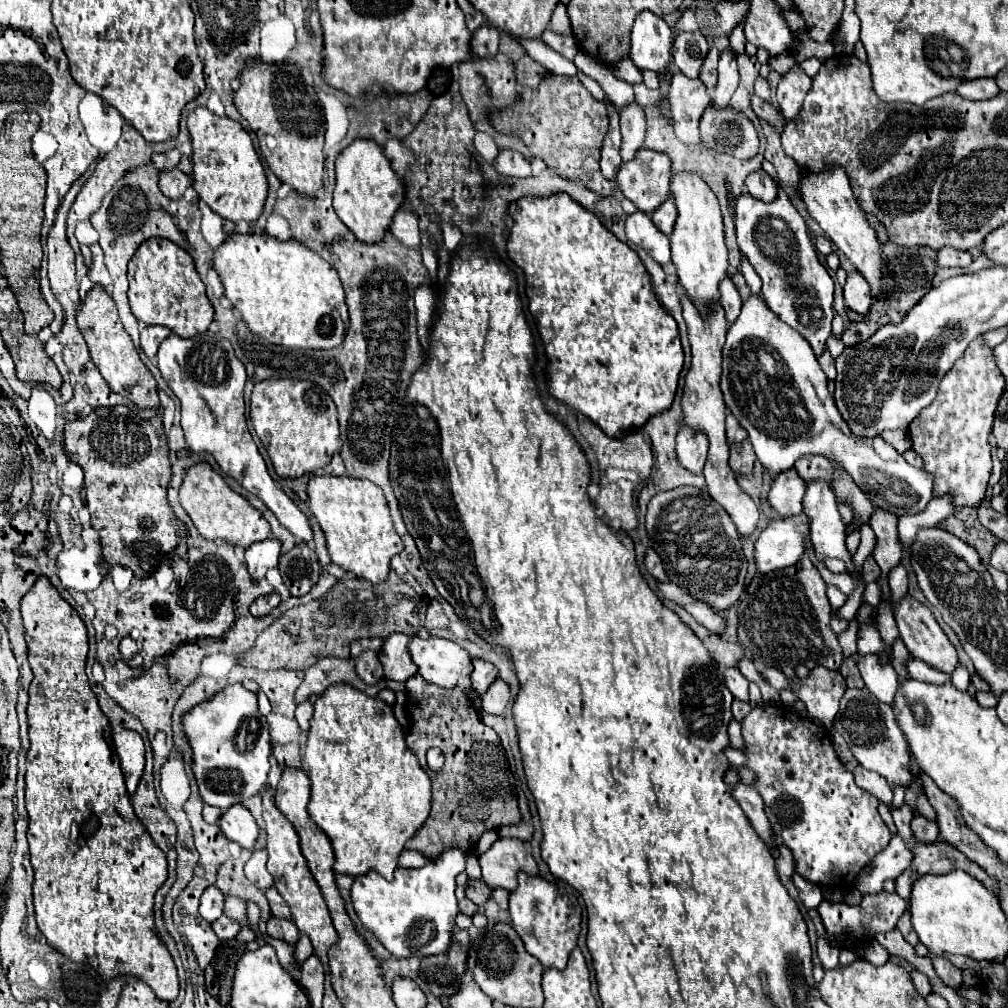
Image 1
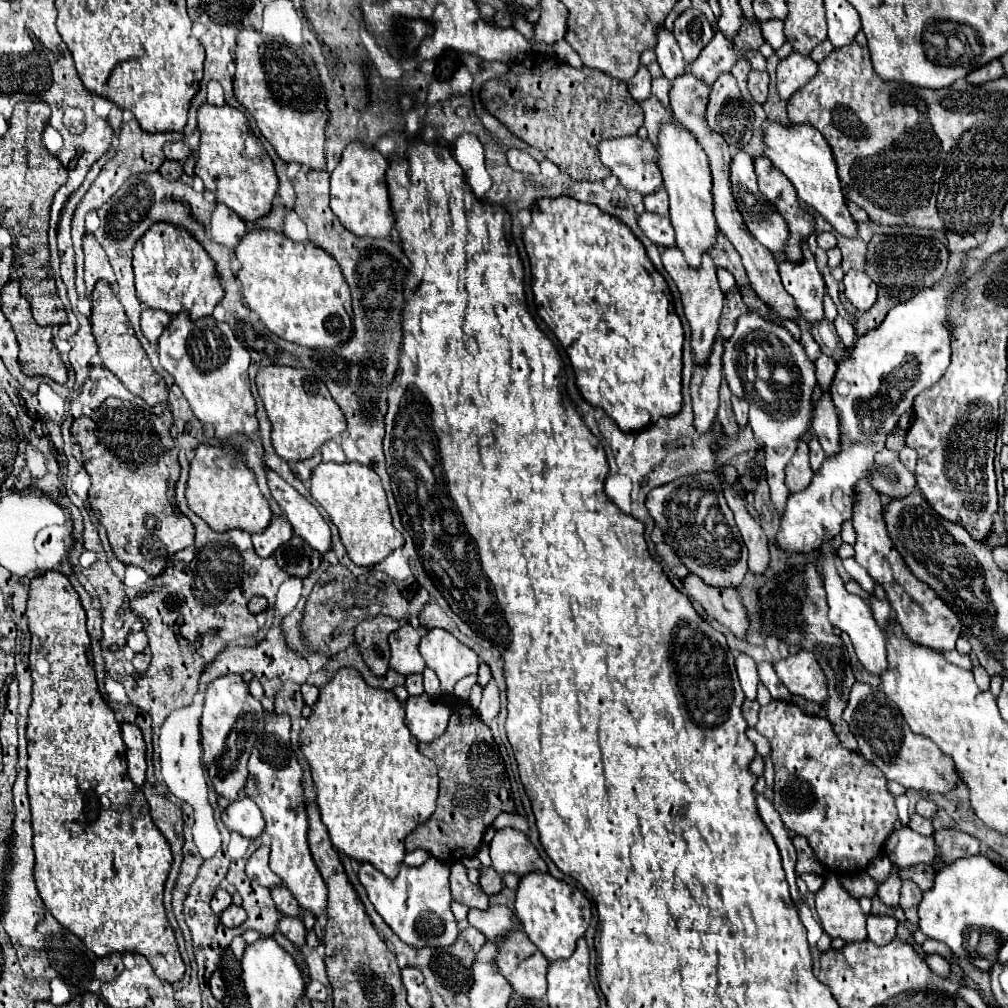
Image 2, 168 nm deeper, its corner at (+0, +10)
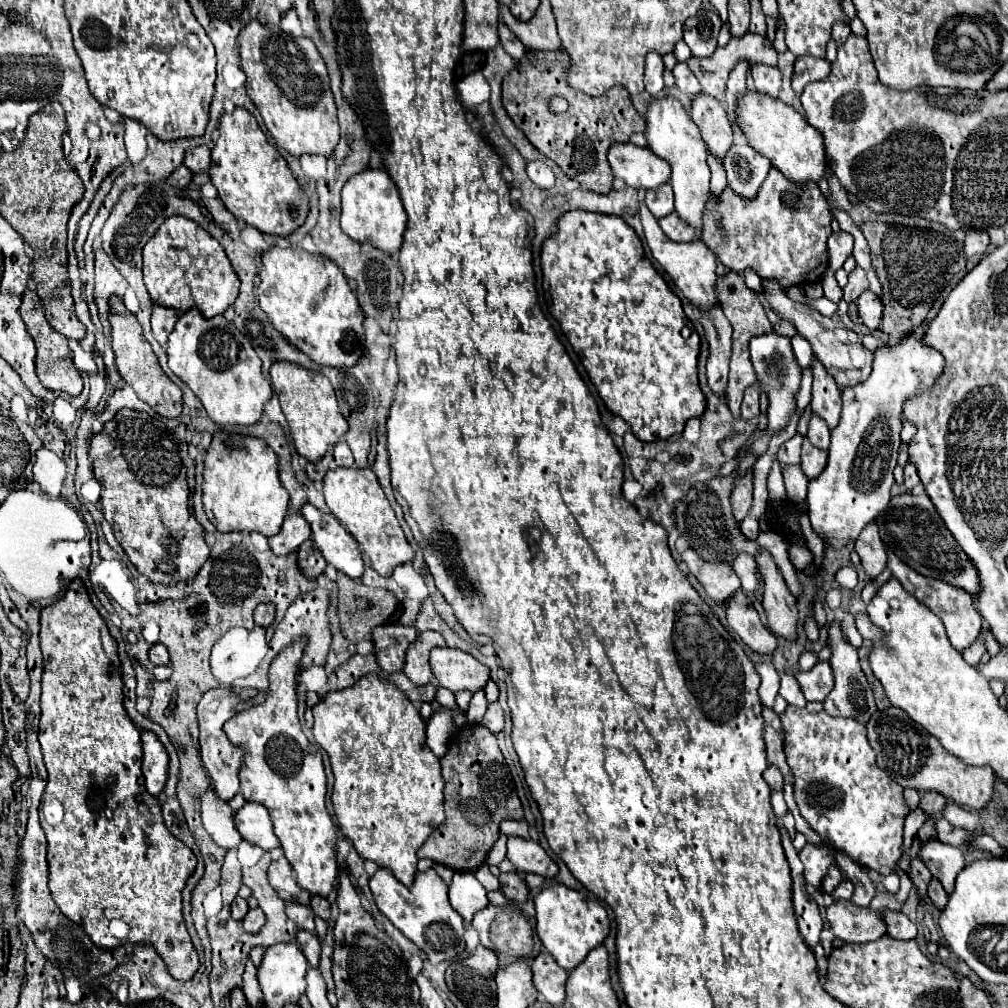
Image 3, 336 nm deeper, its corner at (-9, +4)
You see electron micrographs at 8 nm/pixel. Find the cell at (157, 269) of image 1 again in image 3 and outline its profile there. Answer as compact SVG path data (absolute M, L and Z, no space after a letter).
M183 216L167 218L143 248L145 286L153 302L177 312L199 308L205 318L223 314L239 294L239 278L223 246L199 224Z

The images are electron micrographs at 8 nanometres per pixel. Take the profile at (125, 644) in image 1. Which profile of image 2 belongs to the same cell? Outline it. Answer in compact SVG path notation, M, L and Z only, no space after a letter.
M132 632L128 636L128 646L134 650L134 652L144 652L146 646L148 646L148 636L146 632Z

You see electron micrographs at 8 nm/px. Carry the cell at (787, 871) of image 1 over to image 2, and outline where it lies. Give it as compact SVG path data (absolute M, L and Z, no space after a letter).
M796 836L794 840L794 846L796 846L796 852L798 852L798 864L796 864L796 872L798 874L806 874L806 872L814 872L814 874L824 874L824 866L822 862L818 862L814 850L810 850L806 838L802 836Z

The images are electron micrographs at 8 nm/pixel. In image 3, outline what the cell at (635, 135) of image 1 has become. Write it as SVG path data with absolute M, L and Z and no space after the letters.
M651 54L647 56L647 64L645 64L645 90L651 96L657 96L665 84L663 84L663 60L659 54Z

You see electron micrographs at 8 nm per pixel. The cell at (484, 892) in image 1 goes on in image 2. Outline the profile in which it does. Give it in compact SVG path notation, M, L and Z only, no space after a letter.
M480 868L480 886L488 896L502 892L502 876L494 868Z

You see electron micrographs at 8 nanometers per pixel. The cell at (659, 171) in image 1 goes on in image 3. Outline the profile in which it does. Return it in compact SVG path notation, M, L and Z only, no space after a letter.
M633 142L613 144L609 148L611 172L617 178L623 178L631 188L655 190L669 182L671 166L655 156L649 148L639 148Z

